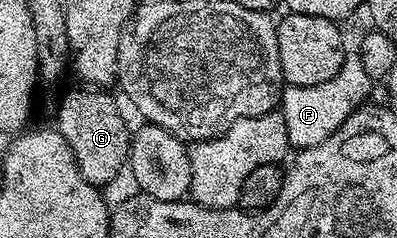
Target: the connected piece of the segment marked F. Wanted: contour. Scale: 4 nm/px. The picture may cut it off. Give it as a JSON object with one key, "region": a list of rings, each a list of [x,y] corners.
{"region":[[[352,52],[345,57],[342,68],[326,84],[314,84],[313,86],[289,86],[285,85],[280,92],[280,104],[278,113],[286,120],[286,136],[289,147],[297,151],[306,148],[314,148],[322,144],[347,118],[359,110],[369,101],[368,93],[374,86],[374,79],[366,76],[366,67],[362,64],[359,53]]]}

